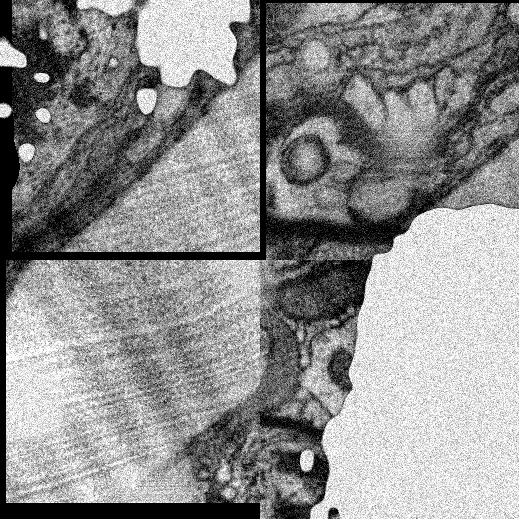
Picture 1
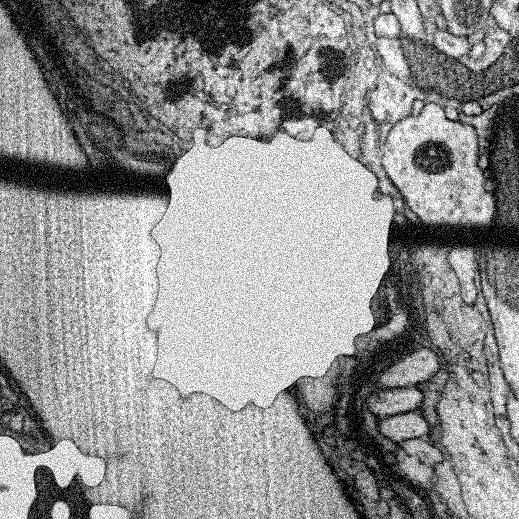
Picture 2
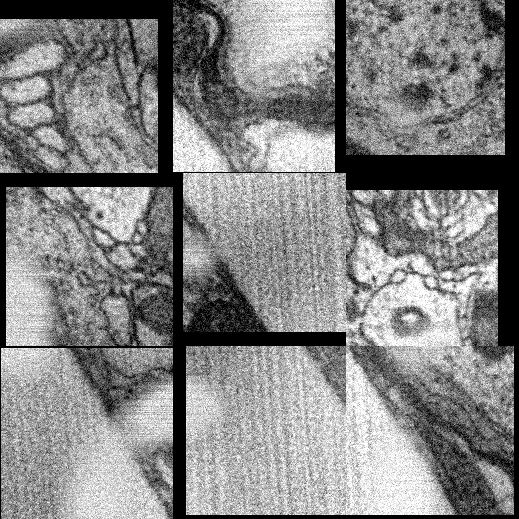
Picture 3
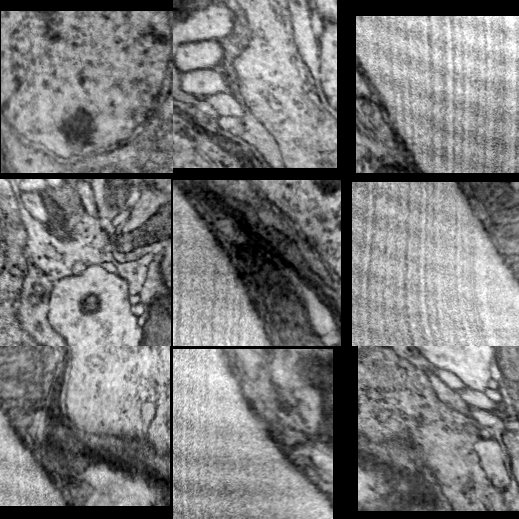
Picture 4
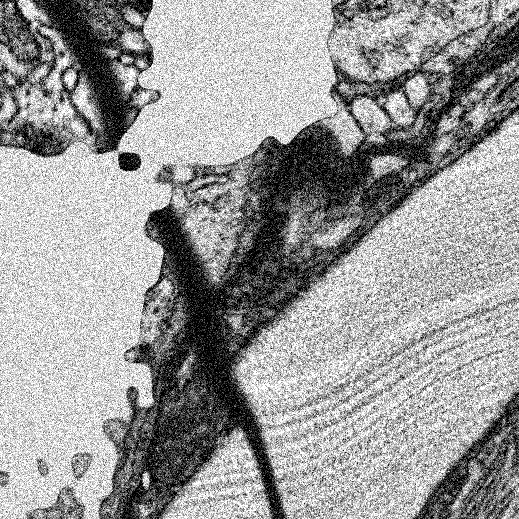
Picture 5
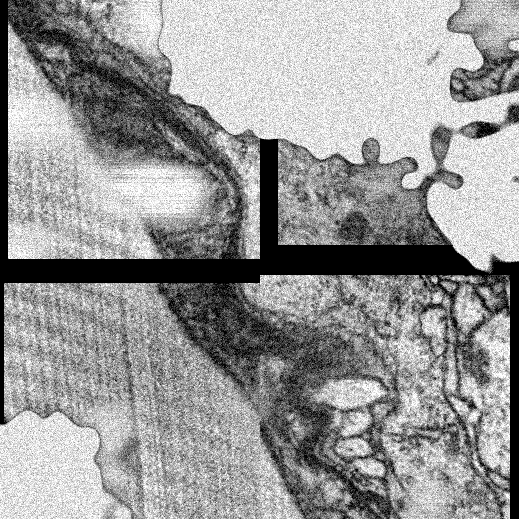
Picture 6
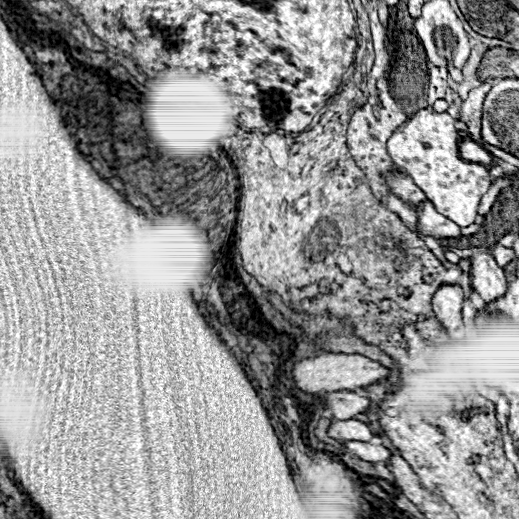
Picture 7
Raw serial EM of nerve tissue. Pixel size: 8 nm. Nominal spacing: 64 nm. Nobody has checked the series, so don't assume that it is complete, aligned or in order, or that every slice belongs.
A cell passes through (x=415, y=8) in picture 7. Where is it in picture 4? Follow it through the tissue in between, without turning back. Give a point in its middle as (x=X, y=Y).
(x=83, y=187)

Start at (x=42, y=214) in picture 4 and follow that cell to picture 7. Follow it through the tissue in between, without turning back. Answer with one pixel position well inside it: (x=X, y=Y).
(x=383, y=10)

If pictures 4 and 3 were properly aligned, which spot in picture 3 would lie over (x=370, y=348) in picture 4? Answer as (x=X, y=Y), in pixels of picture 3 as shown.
(x=25, y=200)

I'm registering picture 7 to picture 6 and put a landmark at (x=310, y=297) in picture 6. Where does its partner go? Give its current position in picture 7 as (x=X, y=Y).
(x=302, y=269)

